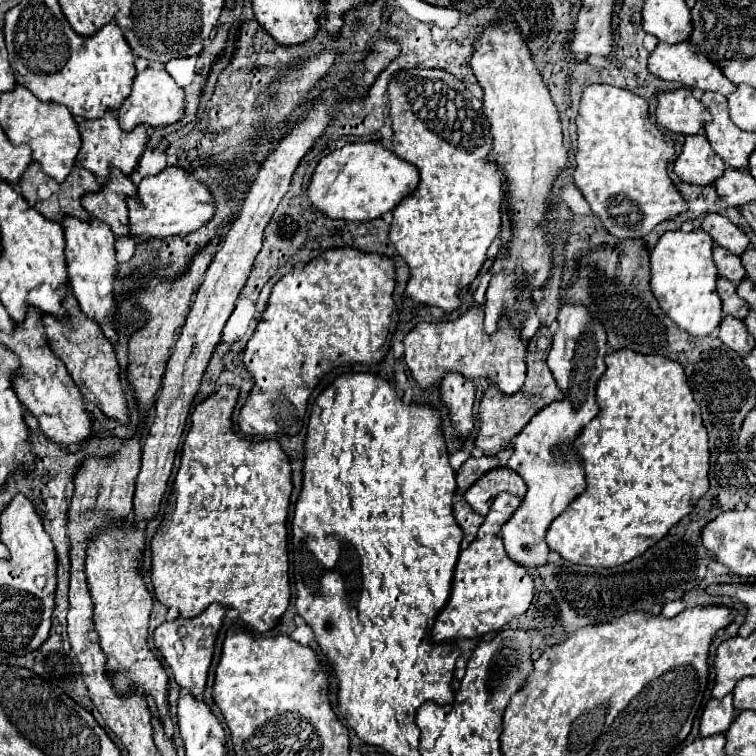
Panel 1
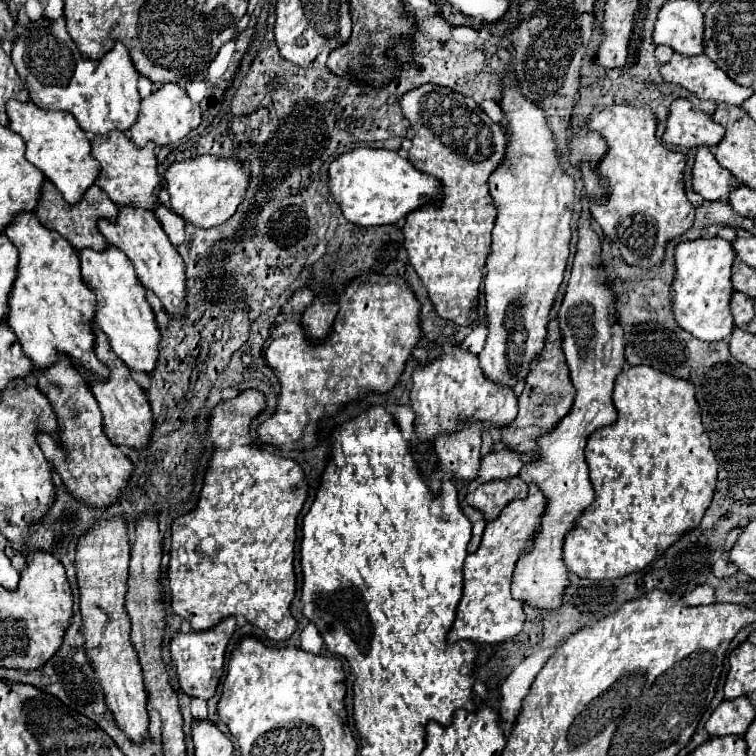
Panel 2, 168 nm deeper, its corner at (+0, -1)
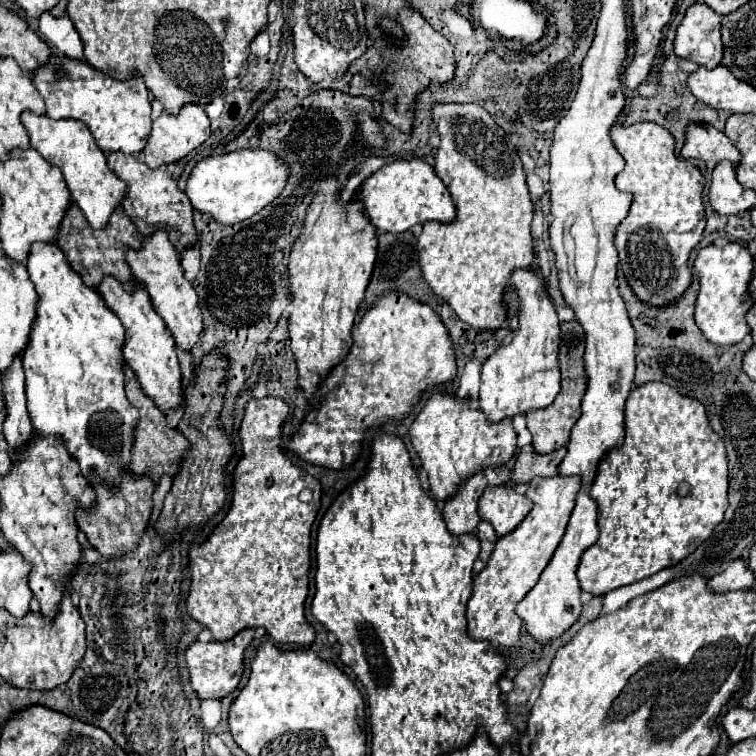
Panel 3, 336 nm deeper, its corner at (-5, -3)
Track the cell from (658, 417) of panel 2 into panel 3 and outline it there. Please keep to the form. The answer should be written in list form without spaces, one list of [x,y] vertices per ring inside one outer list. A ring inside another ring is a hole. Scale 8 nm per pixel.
[[[645,383],[633,389],[625,403],[625,441],[601,461],[589,491],[597,503],[599,541],[581,557],[577,569],[581,589],[601,597],[617,587],[651,577],[691,555],[723,521],[727,487],[725,443],[711,429],[705,407],[697,399],[679,395],[665,383]]]

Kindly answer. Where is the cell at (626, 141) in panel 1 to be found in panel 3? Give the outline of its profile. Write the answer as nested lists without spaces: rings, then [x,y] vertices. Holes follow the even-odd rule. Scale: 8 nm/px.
[[[635,123],[631,127],[615,125],[611,129],[611,139],[617,151],[627,161],[623,173],[617,175],[615,185],[617,189],[633,195],[629,215],[619,225],[615,235],[619,263],[627,277],[627,283],[633,287],[635,297],[639,297],[639,301],[647,303],[649,307],[667,307],[667,303],[675,303],[689,289],[693,281],[693,275],[689,271],[689,255],[691,249],[701,241],[705,229],[705,207],[703,207],[705,179],[693,163],[677,159],[673,135],[655,123]]]

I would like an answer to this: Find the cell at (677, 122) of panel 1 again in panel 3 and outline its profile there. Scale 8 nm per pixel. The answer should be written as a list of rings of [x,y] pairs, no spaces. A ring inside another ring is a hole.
[[[691,125],[681,155],[685,159],[701,159],[713,165],[721,161],[731,161],[733,165],[739,163],[739,149],[723,131],[717,131],[711,125]]]

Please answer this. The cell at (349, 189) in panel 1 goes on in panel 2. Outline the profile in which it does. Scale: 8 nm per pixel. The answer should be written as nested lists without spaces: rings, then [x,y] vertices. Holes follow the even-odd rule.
[[[360,147],[334,159],[328,169],[330,195],[340,205],[342,215],[354,225],[390,225],[406,217],[410,211],[436,201],[440,181],[414,169],[396,151]]]

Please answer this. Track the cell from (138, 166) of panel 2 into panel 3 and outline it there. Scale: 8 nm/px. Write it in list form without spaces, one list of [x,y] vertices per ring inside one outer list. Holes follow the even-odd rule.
[[[109,153],[107,163],[111,171],[127,183],[127,195],[123,201],[123,209],[127,217],[137,225],[139,233],[143,237],[151,235],[157,229],[167,231],[173,235],[173,247],[181,253],[185,247],[193,247],[197,243],[197,231],[193,225],[193,207],[191,201],[183,191],[177,189],[173,183],[173,177],[169,175],[167,167],[157,167],[149,169],[141,159],[135,159],[131,155],[119,155],[119,153]]]

